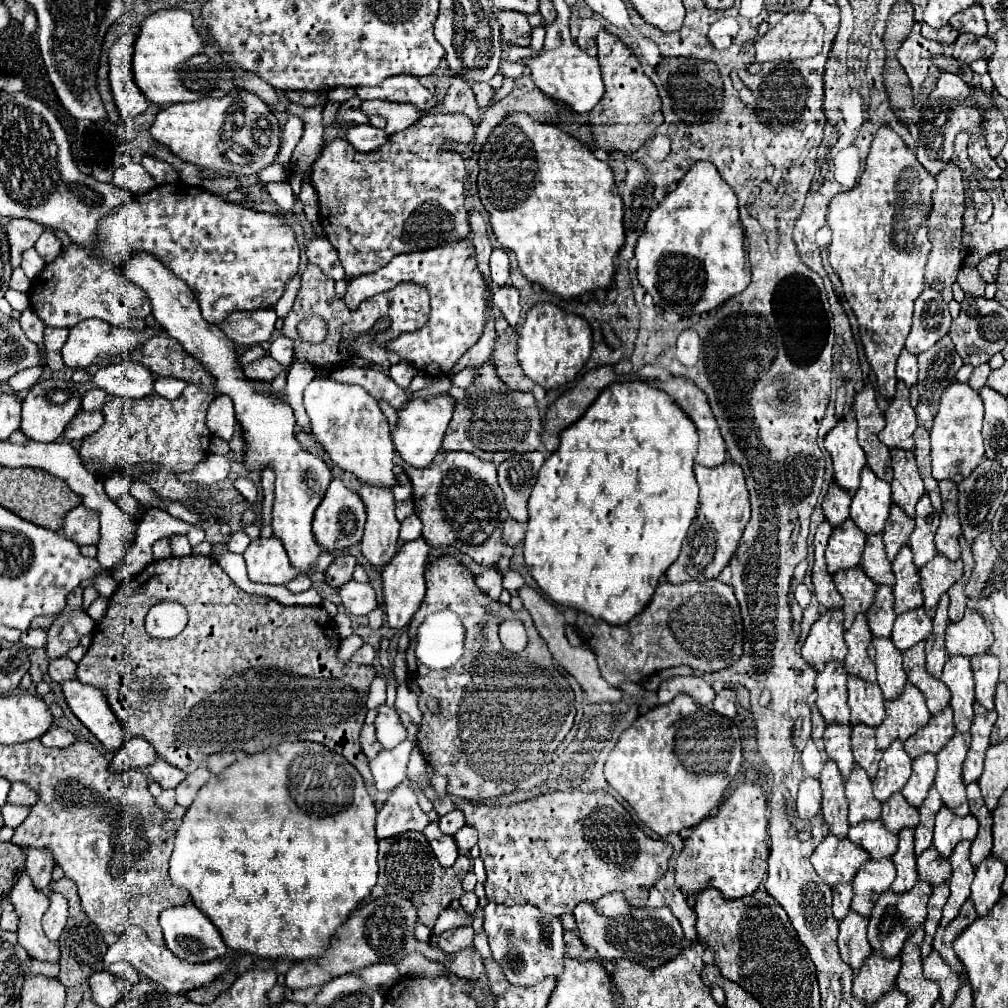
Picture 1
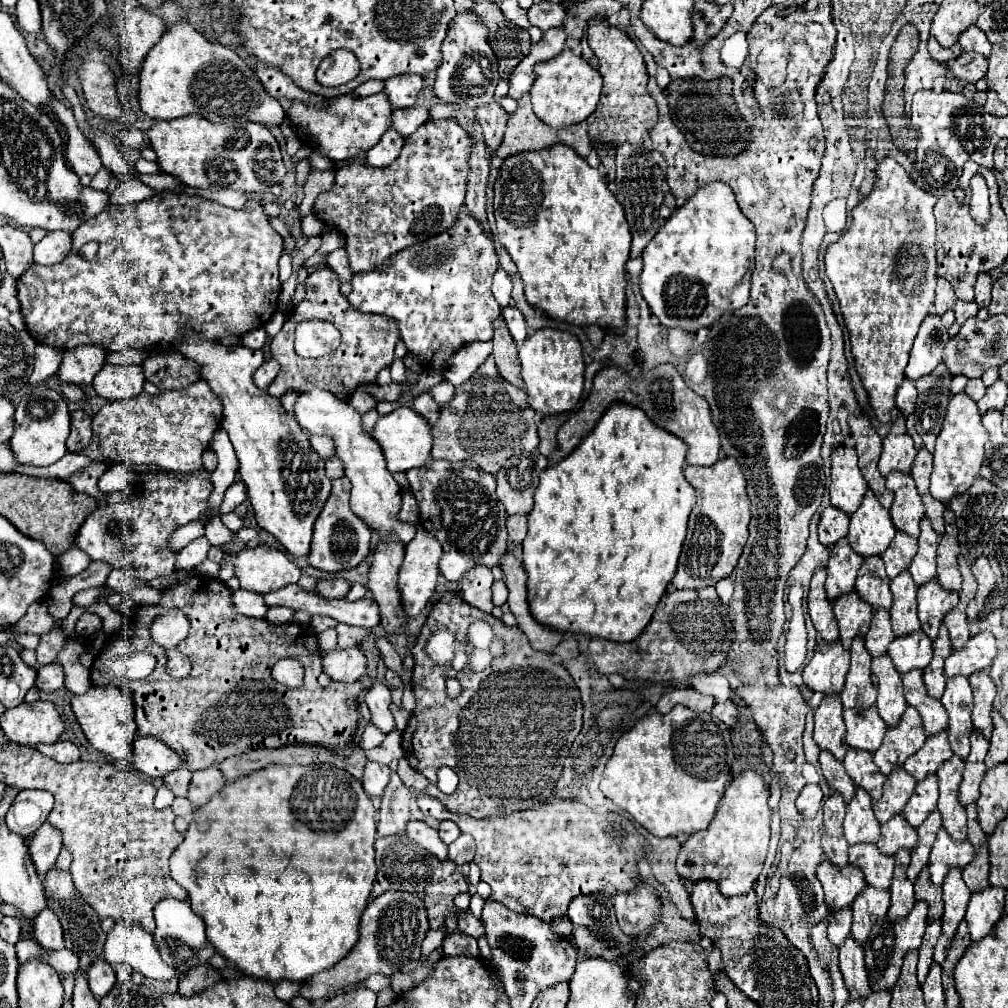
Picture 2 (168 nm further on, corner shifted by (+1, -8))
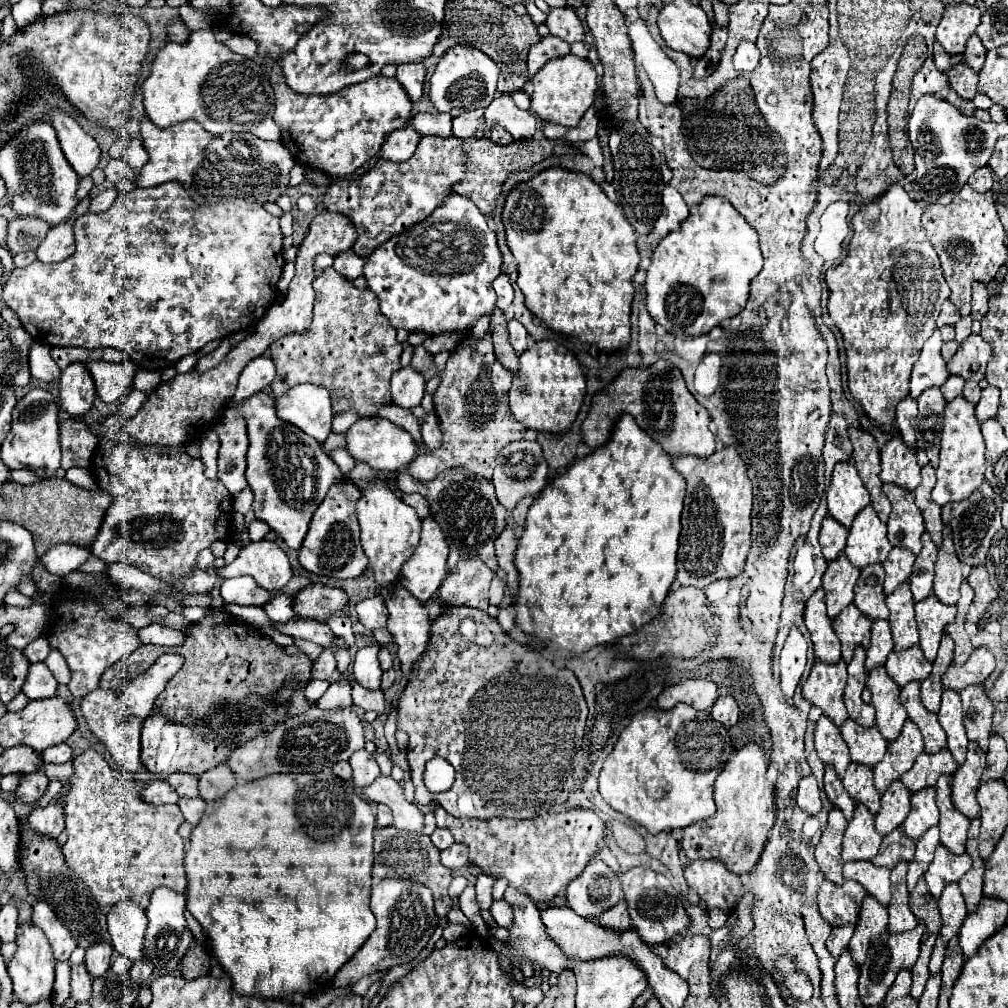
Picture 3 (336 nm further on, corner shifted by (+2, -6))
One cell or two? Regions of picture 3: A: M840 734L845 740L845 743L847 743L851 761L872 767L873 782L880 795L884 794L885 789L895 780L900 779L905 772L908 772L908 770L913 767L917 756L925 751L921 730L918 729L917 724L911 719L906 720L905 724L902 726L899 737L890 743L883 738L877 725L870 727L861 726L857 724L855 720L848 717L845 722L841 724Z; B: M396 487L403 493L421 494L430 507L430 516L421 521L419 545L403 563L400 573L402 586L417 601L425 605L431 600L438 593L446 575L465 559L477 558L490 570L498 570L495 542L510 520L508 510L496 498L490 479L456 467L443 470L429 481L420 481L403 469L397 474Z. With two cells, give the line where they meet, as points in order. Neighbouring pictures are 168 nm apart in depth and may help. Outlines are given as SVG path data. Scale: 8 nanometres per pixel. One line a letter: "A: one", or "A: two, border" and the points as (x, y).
A: two, border (888, 743), (880, 760), (871, 766)
B: two, border (430, 517), (436, 521), (448, 545), (446, 559), (448, 572)

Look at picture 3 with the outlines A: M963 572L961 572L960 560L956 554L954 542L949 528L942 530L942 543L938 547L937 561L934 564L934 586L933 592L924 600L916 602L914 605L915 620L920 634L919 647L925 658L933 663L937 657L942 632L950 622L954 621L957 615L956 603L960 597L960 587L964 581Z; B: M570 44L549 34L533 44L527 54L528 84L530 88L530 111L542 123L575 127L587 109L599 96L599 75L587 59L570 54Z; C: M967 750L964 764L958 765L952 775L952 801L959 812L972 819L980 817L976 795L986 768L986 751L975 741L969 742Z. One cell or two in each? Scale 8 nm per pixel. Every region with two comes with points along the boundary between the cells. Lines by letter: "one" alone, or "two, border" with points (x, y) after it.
A: two, border (932, 593), (944, 603), (955, 605)
B: two, border (569, 54), (549, 59), (528, 80)
C: one

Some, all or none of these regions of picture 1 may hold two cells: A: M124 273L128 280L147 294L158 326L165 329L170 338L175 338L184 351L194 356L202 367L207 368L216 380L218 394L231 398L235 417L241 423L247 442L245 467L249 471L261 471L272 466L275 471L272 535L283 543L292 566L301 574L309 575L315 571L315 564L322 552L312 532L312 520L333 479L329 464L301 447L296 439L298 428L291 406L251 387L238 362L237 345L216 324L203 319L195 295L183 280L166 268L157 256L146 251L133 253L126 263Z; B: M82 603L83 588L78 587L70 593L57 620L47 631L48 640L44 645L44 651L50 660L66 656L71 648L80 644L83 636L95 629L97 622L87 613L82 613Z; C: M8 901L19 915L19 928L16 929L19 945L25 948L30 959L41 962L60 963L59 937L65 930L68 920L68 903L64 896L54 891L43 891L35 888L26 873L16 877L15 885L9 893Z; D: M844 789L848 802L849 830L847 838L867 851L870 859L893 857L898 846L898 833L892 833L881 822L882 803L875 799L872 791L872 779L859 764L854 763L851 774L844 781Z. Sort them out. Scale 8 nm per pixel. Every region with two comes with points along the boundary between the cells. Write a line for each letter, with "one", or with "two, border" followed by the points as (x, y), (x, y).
A: one
B: one
C: two, border (47, 891), (48, 908), (41, 917), (41, 927), (44, 934), (57, 943)
D: two, border (879, 819), (859, 821), (850, 825)

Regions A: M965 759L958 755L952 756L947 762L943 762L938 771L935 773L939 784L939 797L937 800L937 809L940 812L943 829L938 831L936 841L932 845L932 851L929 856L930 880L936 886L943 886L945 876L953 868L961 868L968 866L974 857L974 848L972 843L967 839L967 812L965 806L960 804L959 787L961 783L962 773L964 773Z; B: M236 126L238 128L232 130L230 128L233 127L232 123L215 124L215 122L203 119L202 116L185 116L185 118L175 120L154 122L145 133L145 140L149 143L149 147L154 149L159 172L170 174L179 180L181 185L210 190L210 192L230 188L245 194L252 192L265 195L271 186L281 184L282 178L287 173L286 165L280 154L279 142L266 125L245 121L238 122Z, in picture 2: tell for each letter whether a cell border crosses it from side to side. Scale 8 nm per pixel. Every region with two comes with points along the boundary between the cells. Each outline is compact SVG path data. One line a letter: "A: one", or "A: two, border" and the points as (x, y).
A: two, border (943, 828), (955, 841), (967, 839)
B: one

